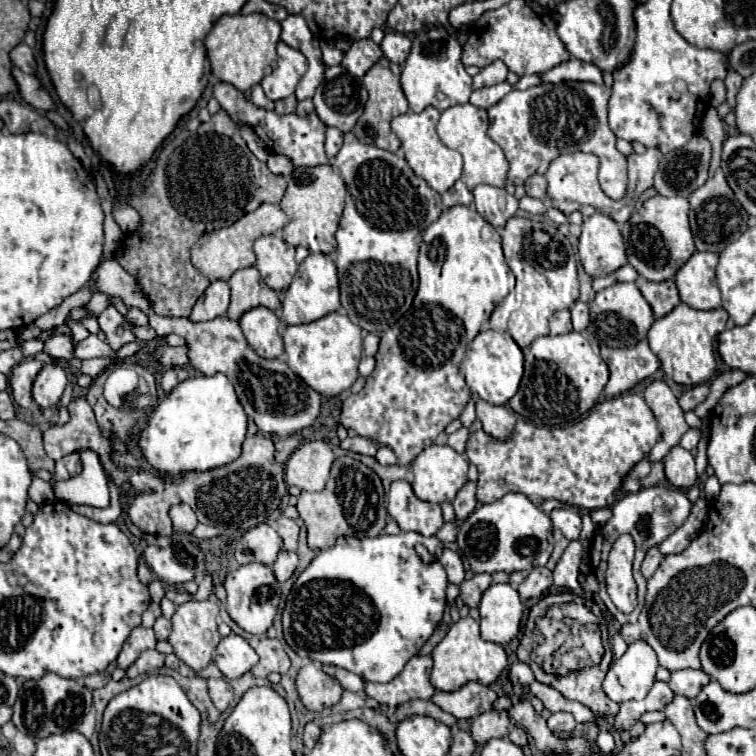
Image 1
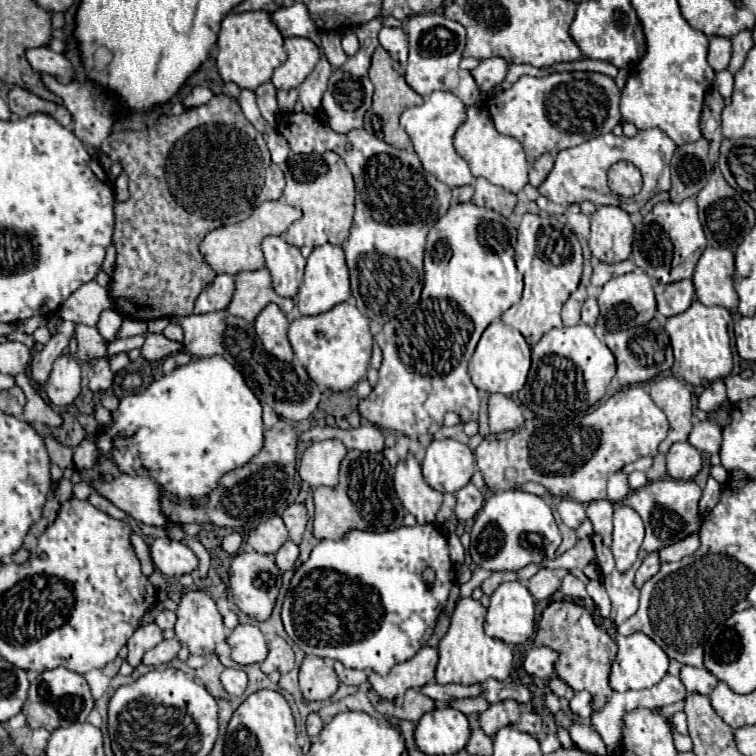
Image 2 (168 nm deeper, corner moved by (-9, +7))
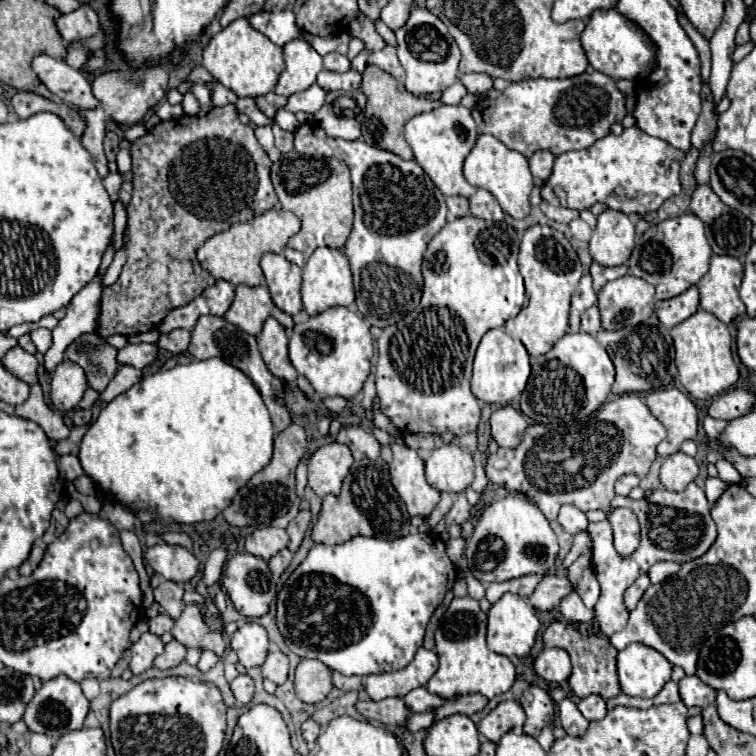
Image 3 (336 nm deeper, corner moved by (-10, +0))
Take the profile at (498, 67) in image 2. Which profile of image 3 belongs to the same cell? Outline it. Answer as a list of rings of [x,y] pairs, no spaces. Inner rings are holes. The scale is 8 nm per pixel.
[[[482,72],[464,74],[460,80],[462,80],[462,84],[468,88],[468,92],[474,94],[474,96],[478,96],[478,98],[486,98],[488,90],[494,88],[492,76],[486,76],[486,74],[482,74]]]

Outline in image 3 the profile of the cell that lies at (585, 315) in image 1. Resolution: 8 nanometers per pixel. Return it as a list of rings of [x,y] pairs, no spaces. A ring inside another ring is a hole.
[[[596,306],[588,308],[584,314],[582,314],[582,330],[596,336],[598,330],[600,330],[600,312]]]

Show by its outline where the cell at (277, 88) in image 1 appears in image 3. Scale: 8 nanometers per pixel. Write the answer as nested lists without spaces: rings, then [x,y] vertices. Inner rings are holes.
[[[290,40],[284,46],[284,60],[286,68],[274,88],[280,96],[292,96],[294,92],[306,90],[316,82],[322,70],[322,56],[306,40]]]

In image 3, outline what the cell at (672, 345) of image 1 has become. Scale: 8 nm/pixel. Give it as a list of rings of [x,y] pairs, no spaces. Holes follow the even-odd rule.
[[[698,310],[684,322],[672,328],[672,340],[676,351],[675,364],[682,386],[688,390],[692,398],[708,400],[718,396],[720,392],[732,388],[738,380],[738,366],[732,358],[732,338],[728,326],[720,322],[714,314],[706,310]]]

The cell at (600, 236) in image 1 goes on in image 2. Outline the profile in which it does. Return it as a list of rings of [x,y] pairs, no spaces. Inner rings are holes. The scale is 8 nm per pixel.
[[[599,207],[591,215],[589,249],[603,263],[619,263],[631,255],[633,223],[621,207]]]

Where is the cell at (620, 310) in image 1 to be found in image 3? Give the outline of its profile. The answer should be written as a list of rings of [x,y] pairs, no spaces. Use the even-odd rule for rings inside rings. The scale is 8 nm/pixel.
[[[626,274],[608,282],[598,294],[604,330],[620,330],[648,320],[654,312],[654,286]]]

